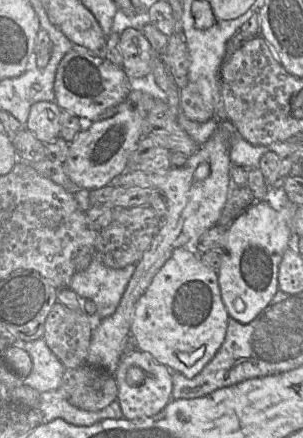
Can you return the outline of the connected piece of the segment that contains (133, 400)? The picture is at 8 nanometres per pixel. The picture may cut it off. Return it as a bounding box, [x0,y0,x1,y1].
[113,349,172,420]

